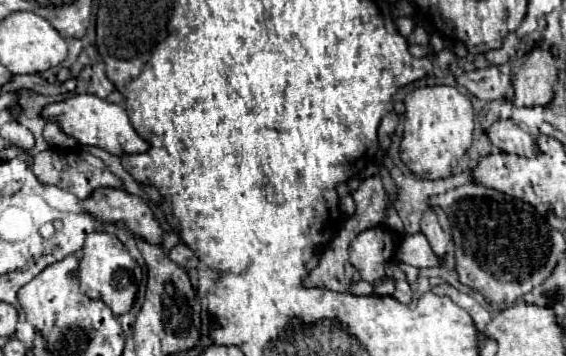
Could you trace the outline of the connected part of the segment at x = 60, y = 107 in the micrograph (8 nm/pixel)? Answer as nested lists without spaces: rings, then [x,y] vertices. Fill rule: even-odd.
[[[75,94],[63,102],[47,104],[41,110],[41,118],[55,120],[59,124],[59,128],[67,136],[75,138],[79,144],[97,146],[97,148],[103,148],[115,156],[139,154],[139,152],[145,152],[149,148],[149,144],[143,138],[139,138],[139,134],[131,126],[125,108],[119,104],[111,104],[111,102],[107,102],[95,94]]]

